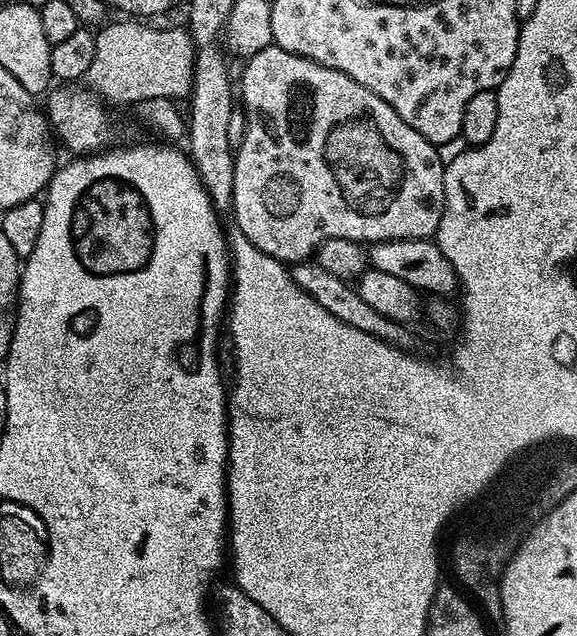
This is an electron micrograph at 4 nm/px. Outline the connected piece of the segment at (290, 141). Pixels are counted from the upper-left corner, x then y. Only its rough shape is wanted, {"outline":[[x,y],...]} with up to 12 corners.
{"outline":[[276,44],[238,77],[235,228],[435,238],[441,150]]}

